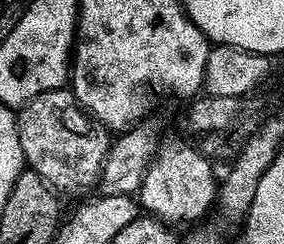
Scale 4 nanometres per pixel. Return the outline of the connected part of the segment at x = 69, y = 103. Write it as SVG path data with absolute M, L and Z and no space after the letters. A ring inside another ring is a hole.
M69 90L45 91L32 97L32 101L28 101L17 112L16 118L25 166L29 170L35 171L45 183L62 192L74 191L77 187L86 187L89 183L97 184L99 182L102 163L106 159L106 150L110 147L112 139L107 128L99 125L91 116L87 115L86 110L76 102Z

